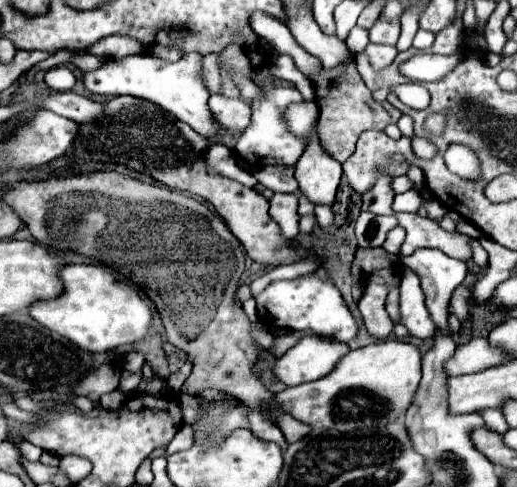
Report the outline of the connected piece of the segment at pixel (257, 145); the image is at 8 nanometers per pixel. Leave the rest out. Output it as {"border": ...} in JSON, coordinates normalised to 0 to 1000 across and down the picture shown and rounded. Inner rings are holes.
{"border":[[[532,177],[532,181],[505,185],[505,189],[509,189],[509,201],[489,205],[489,214],[485,214],[485,222],[489,222],[485,259],[478,259],[478,267],[462,279],[462,287],[455,296],[455,316],[489,341],[516,341],[516,337],[567,341],[578,329],[578,320],[586,316],[594,292],[559,271],[559,263],[547,251],[547,226],[559,214],[586,209],[586,197],[574,181],[559,181],[559,177]]]}

